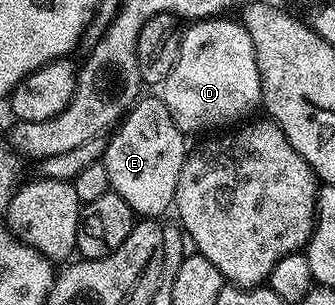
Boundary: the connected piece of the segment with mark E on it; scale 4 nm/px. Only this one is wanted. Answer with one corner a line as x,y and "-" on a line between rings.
140,96
110,134
101,158
105,171
109,171
110,192
125,199
140,218
162,218
162,213
175,203
177,179
189,152
187,141
173,123
173,115
169,115
162,96

